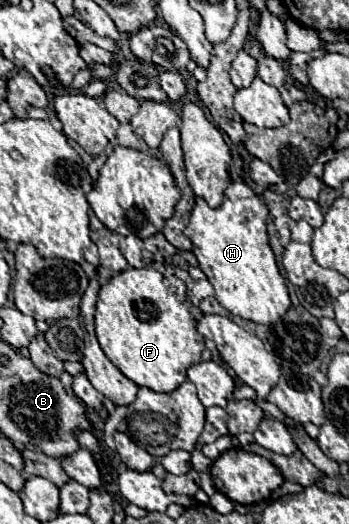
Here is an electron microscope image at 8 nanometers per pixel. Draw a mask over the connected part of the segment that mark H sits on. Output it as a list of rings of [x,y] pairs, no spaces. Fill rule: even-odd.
[[[232,178],[224,190],[224,202],[218,208],[210,208],[202,198],[196,198],[190,224],[184,230],[194,244],[192,252],[198,258],[200,270],[216,290],[216,300],[230,314],[258,324],[274,324],[290,308],[288,288],[268,244],[266,218],[268,206],[262,196],[244,180]]]

